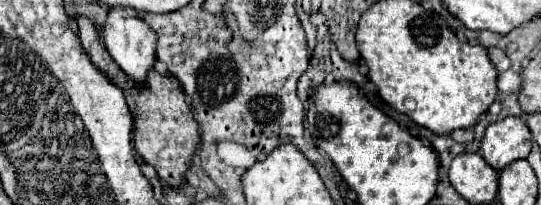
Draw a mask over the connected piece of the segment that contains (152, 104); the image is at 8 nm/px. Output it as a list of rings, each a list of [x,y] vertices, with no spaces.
[[[80,16],[78,18],[80,28],[80,42],[84,52],[88,54],[90,62],[114,84],[120,86],[126,94],[126,102],[130,108],[130,114],[134,118],[134,146],[136,152],[142,156],[142,160],[150,166],[154,166],[160,180],[170,186],[178,188],[186,182],[186,172],[190,170],[192,156],[198,150],[200,144],[200,132],[198,122],[192,118],[190,106],[186,102],[182,86],[172,76],[160,76],[156,70],[148,74],[148,86],[136,86],[110,58],[110,54],[104,50],[104,42],[100,32],[94,28],[94,24]]]

